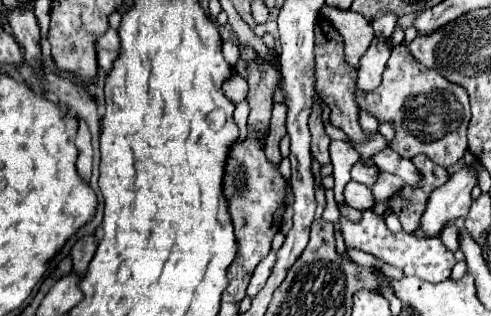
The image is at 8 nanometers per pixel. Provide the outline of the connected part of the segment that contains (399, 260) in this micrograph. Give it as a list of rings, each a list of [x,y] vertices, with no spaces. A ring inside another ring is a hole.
[[[364,210],[362,220],[358,224],[352,224],[346,218],[340,218],[340,226],[342,226],[342,236],[348,248],[360,248],[368,254],[374,254],[382,262],[394,264],[394,267],[400,269],[405,276],[415,276],[426,282],[438,284],[450,278],[450,272],[456,264],[454,254],[440,240],[424,240],[406,232],[390,232],[384,224],[384,218],[374,214],[374,210]]]

